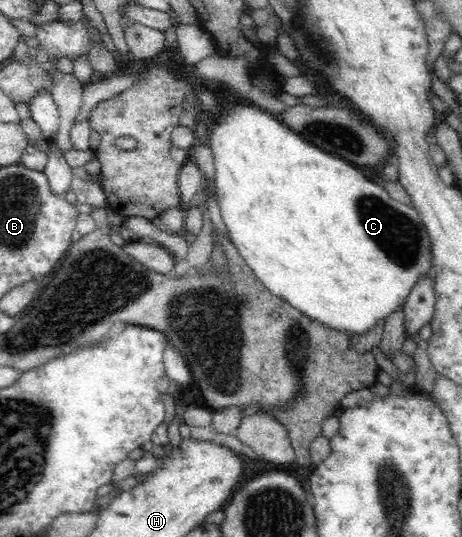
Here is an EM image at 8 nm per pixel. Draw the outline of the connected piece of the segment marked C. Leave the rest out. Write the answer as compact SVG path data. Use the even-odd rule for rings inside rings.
M245 104L229 106L227 110L223 110L215 118L215 124L211 128L209 148L215 156L215 191L213 193L217 192L221 216L231 232L232 245L236 247L251 270L258 275L258 279L266 286L267 290L273 291L279 298L285 298L291 307L303 312L303 315L310 316L311 319L315 319L319 323L335 327L347 336L353 336L353 334L361 336L365 330L369 332L377 322L389 319L389 316L394 314L396 309L404 307L405 300L411 294L415 282L419 282L421 276L429 274L432 245L418 212L410 206L393 200L385 189L375 185L368 176L359 172L357 165L323 152L314 144L289 130L285 124L279 124L279 120L273 114L267 114L257 106L245 106Z

